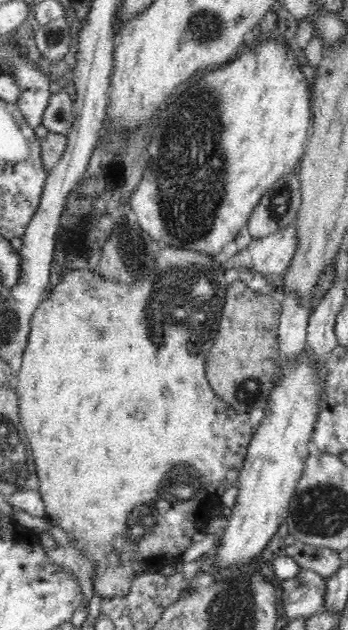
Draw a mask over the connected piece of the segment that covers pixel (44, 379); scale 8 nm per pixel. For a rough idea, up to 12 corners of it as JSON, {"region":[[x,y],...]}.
{"region":[[68,271],[16,385],[94,594],[178,563],[254,427],[204,369],[233,275]]}

